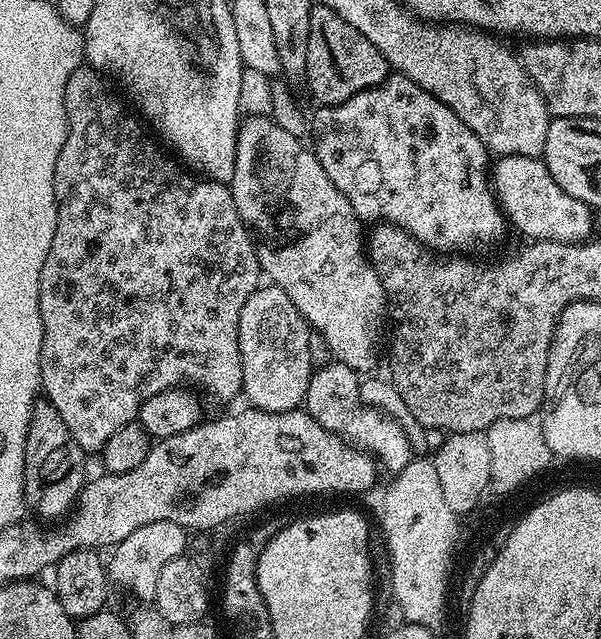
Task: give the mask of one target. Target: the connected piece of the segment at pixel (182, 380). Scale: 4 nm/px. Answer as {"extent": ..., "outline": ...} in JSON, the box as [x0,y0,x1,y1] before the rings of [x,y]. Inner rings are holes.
{"extent":[39,66,263,454],"outline":[[[88,66],[75,69],[71,78],[67,78],[65,109],[69,115],[69,133],[63,142],[63,150],[59,150],[53,179],[57,199],[55,238],[51,242],[51,250],[47,250],[47,262],[43,262],[43,270],[39,274],[39,314],[43,318],[41,392],[44,399],[52,402],[55,410],[59,410],[67,430],[71,430],[71,438],[75,438],[75,442],[79,442],[87,454],[100,453],[107,438],[111,438],[115,430],[137,420],[137,411],[143,402],[147,402],[147,398],[169,388],[198,384],[205,388],[206,397],[209,395],[221,404],[236,396],[240,397],[243,392],[243,362],[239,354],[239,314],[243,306],[247,306],[247,298],[251,298],[263,280],[261,263],[257,261],[257,246],[237,212],[232,187],[219,180],[198,178],[176,159],[168,160],[153,145],[154,137],[146,131],[142,121],[128,107],[125,109],[121,105],[122,97],[117,97],[105,83],[106,77],[96,68]]]}

